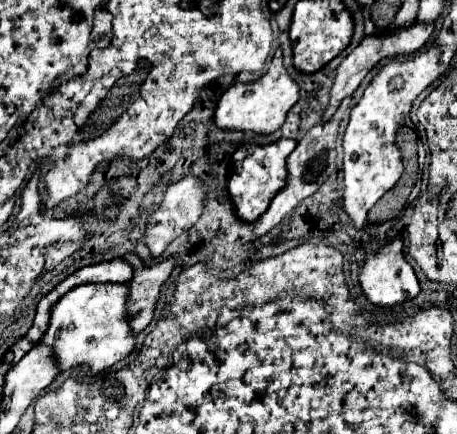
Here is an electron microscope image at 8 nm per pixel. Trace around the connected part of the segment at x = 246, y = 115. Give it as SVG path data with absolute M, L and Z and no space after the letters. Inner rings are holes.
M281 50L275 52L271 66L267 74L251 84L233 84L219 100L215 106L213 122L221 130L231 130L231 132L253 132L253 134L271 134L277 128L283 126L285 116L289 108L297 102L299 98L299 86L291 80L287 70L283 68L281 62Z

